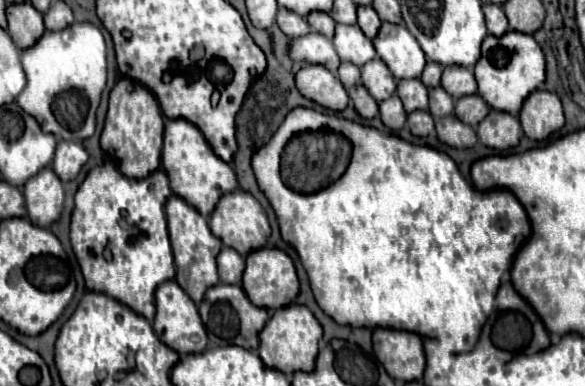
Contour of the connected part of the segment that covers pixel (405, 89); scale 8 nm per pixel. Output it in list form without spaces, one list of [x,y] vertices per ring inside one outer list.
[[[400,80],[396,94],[400,96],[406,112],[428,110],[428,88],[416,80]]]

